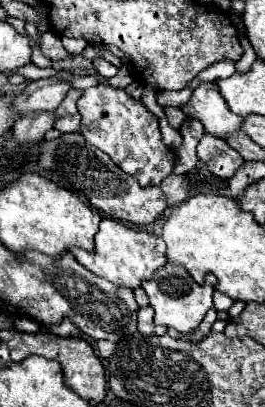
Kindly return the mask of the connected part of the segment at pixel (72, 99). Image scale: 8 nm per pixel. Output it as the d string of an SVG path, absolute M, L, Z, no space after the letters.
M70 88L68 90L68 94L66 94L66 98L60 102L60 106L56 108L56 112L54 112L54 116L56 118L62 118L62 116L66 116L66 114L76 114L78 110L76 110L76 100L80 98L80 90L74 90L74 88Z

